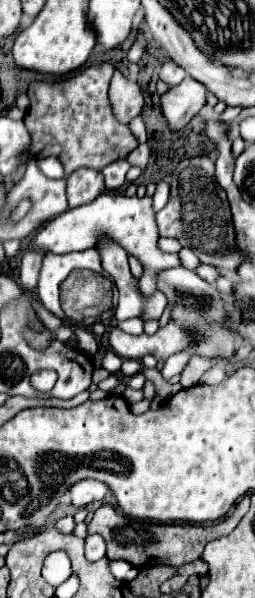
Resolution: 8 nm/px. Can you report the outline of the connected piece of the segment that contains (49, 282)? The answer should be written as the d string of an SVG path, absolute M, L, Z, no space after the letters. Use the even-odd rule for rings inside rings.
M96 248L82 252L68 252L68 254L48 254L42 260L36 294L42 306L60 320L64 320L64 312L60 310L60 282L64 282L64 278L68 278L68 274L76 270L76 266L88 266L90 270L104 274L100 254Z

